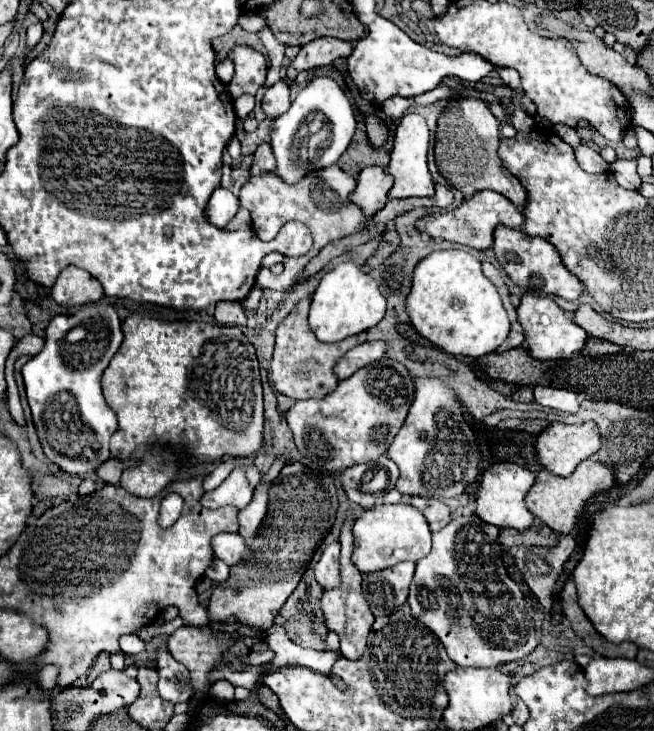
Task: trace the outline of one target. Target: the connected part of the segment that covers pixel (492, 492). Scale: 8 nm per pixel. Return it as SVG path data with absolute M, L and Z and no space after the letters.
M500 462L494 464L492 468L488 468L482 474L478 492L476 492L476 514L478 518L482 518L488 524L494 524L498 528L514 528L514 530L526 530L534 524L534 516L532 512L526 508L524 504L524 496L528 494L528 490L532 488L536 476L512 462Z

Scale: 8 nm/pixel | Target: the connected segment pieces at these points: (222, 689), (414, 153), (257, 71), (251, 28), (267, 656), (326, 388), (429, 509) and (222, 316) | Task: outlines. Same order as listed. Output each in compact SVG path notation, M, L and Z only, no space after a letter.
M220 680L220 682L214 682L210 686L210 696L222 700L222 702L232 702L234 700L234 686L226 680Z
M404 114L394 136L394 146L390 152L390 164L386 166L386 172L392 174L394 186L388 192L388 198L412 198L412 196L434 196L434 184L432 176L428 172L426 156L430 148L430 132L420 114Z
M234 46L228 52L228 58L234 62L236 68L234 78L228 84L232 100L236 100L242 94L254 96L266 80L266 58L248 46Z
M244 14L244 16L240 16L238 24L240 24L242 30L246 30L246 32L260 32L260 30L264 30L264 28L268 26L266 20L264 20L260 14Z
M266 650L266 652L250 652L244 656L244 664L248 666L260 666L260 664L266 664L266 662L272 662L274 658L274 652L272 650Z
M310 298L300 300L294 306L294 310L278 326L278 330L276 330L276 348L274 348L274 358L272 358L272 366L270 366L274 388L280 394L290 396L294 400L308 400L308 398L328 396L338 384L338 378L334 374L334 364L350 348L354 348L358 344L356 336L346 338L346 340L336 342L336 344L318 342L316 336L312 334L310 326L308 326L308 308L310 308Z
M412 496L412 498L404 498L404 502L406 504L410 502L410 506L418 508L424 514L432 532L442 530L450 522L450 508L438 498Z
M218 302L214 316L224 326L246 326L246 314L240 302Z

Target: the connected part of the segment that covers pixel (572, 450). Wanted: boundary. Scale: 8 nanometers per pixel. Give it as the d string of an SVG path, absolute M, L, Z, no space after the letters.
M552 422L536 438L538 462L556 476L568 476L582 460L600 448L600 432L592 422L568 426Z

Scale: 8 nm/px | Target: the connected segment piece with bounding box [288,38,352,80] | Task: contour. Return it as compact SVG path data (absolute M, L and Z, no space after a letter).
M318 38L306 46L300 48L298 56L290 62L288 74L290 80L296 78L298 72L320 68L320 66L330 66L336 58L348 58L352 54L352 44L336 38Z

